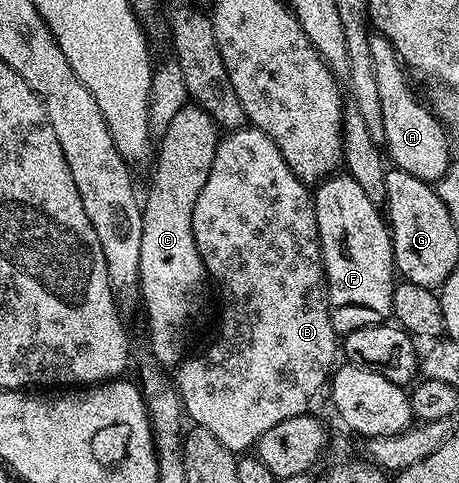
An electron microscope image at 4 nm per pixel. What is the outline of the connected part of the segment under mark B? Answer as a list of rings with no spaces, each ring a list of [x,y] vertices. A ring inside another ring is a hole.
[[[241,128],[225,133],[217,141],[214,152],[214,164],[210,168],[210,176],[202,187],[198,196],[198,204],[194,204],[194,216],[192,217],[194,228],[194,240],[198,244],[198,252],[202,256],[202,264],[208,272],[208,277],[220,289],[220,302],[224,305],[224,311],[220,314],[220,335],[205,348],[201,354],[185,357],[184,361],[174,370],[174,385],[180,394],[180,402],[184,406],[184,413],[195,425],[206,428],[227,450],[233,452],[248,452],[255,447],[259,438],[270,428],[280,424],[284,420],[298,417],[299,414],[309,413],[308,405],[312,397],[325,389],[338,358],[338,335],[332,327],[332,315],[328,304],[328,291],[324,284],[324,261],[320,255],[320,237],[316,227],[316,203],[309,187],[282,160],[282,152],[266,136],[266,132],[255,128]]]

